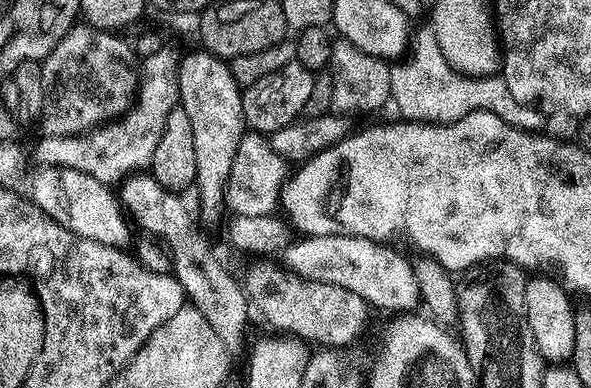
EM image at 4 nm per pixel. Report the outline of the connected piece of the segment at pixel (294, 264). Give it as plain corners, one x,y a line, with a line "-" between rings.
342,234
327,236
305,236
284,247
283,260
290,269
304,278
323,280
327,284
339,284
347,292
355,292
370,307
389,312
409,312
421,297
419,284
415,280
412,261
406,259
389,244
376,238
356,238

